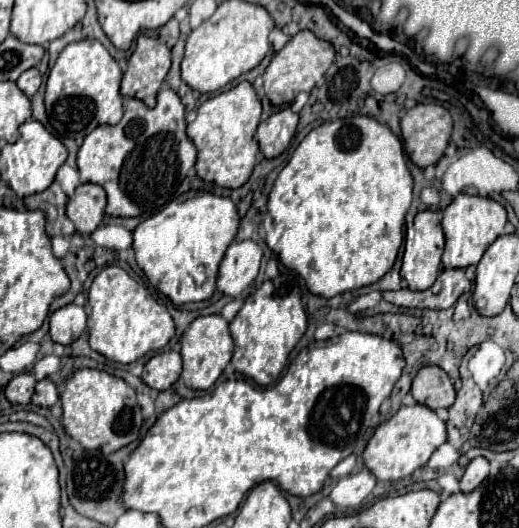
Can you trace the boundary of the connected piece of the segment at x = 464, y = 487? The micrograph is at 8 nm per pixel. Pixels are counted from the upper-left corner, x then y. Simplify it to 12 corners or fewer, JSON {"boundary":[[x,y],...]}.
{"boundary":[[476,457],[460,479],[462,493],[474,491],[488,477],[490,463]]}

